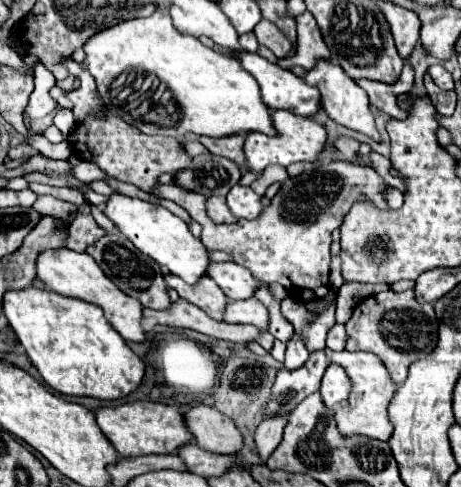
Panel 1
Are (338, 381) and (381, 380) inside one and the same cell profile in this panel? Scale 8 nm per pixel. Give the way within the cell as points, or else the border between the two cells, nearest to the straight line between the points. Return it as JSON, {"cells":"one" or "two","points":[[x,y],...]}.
{"cells":"two","points":[[332,364],[341,365],[349,376],[352,383],[352,391],[348,400]]}

